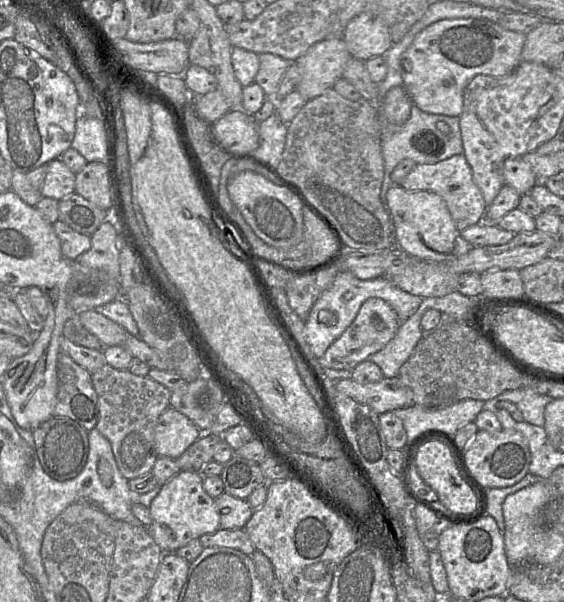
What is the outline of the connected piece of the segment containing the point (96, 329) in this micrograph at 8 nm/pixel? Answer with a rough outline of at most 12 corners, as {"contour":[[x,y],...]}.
{"contour":[[95,310],[79,311],[81,324],[105,347],[131,335]]}

